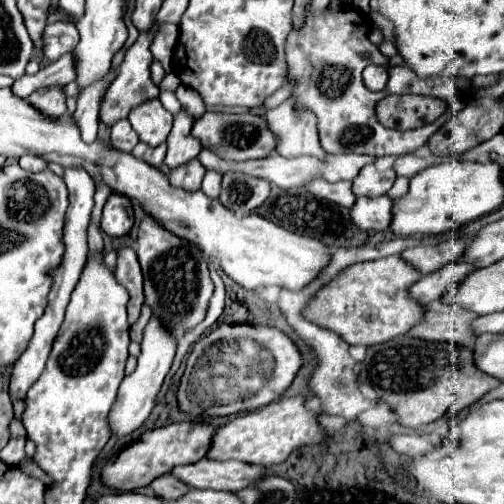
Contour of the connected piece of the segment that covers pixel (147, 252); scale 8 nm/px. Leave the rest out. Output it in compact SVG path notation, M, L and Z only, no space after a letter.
M146 214L138 230L136 254L144 270L144 294L146 304L152 308L152 314L172 334L190 332L206 318L208 302L214 294L214 282L210 278L208 262L202 250L196 244L174 236L158 220Z

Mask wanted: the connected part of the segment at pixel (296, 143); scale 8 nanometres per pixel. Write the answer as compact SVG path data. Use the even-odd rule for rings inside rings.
M288 98L284 104L272 110L266 110L264 120L272 134L276 136L274 148L276 154L284 158L296 156L316 156L320 160L326 158L326 152L318 142L316 116L312 116L308 110L296 108L292 104L292 98Z

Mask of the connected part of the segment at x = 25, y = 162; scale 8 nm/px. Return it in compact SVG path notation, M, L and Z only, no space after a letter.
M24 154L20 158L20 166L28 172L40 172L40 170L46 170L46 162L40 158L40 156L34 156L34 154Z

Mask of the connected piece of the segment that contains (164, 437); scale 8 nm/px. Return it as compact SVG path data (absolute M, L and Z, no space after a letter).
M178 422L178 424L168 424L162 428L156 428L152 432L144 432L142 438L138 442L130 444L128 448L124 448L118 454L118 458L114 458L112 462L110 460L104 462L102 480L106 486L124 490L124 492L132 492L136 488L146 488L158 476L170 474L174 466L194 464L194 462L202 460L210 450L214 432L216 432L216 428L208 422Z

